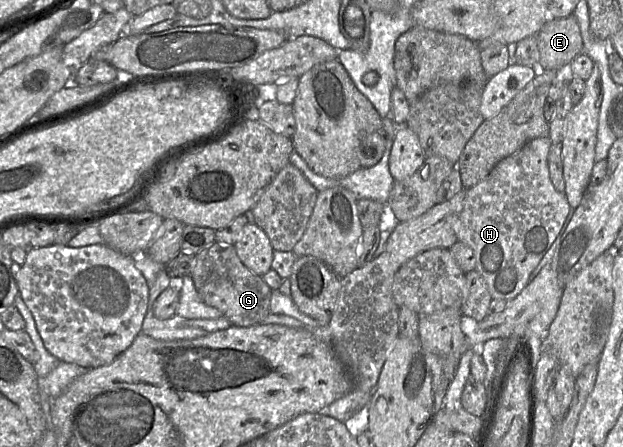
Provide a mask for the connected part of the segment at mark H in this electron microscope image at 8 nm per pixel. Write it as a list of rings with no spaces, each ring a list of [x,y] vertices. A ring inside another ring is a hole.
[[[550,137],[531,140],[516,153],[498,162],[484,180],[467,189],[454,230],[457,240],[473,250],[476,258],[475,270],[486,282],[492,299],[509,302],[520,294],[530,282],[530,274],[561,235],[563,227],[565,229],[574,213],[565,191],[558,192],[551,182],[548,167],[551,145]]]

